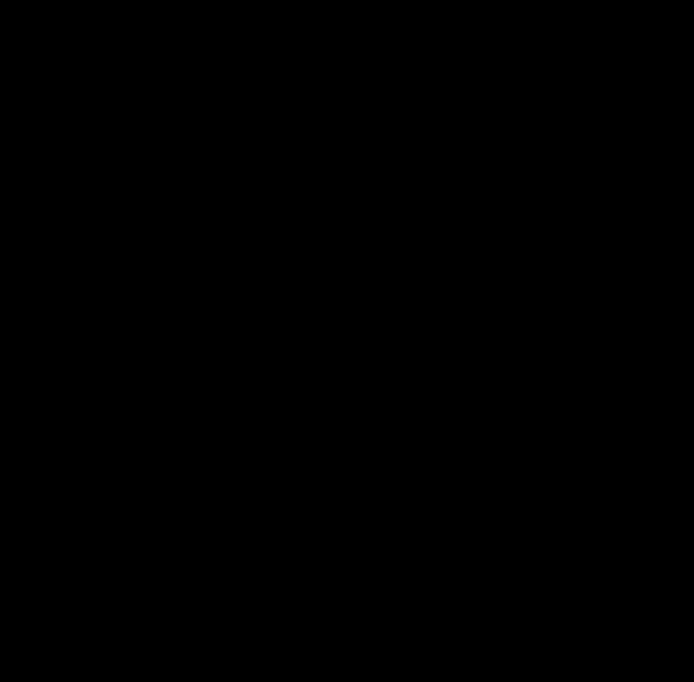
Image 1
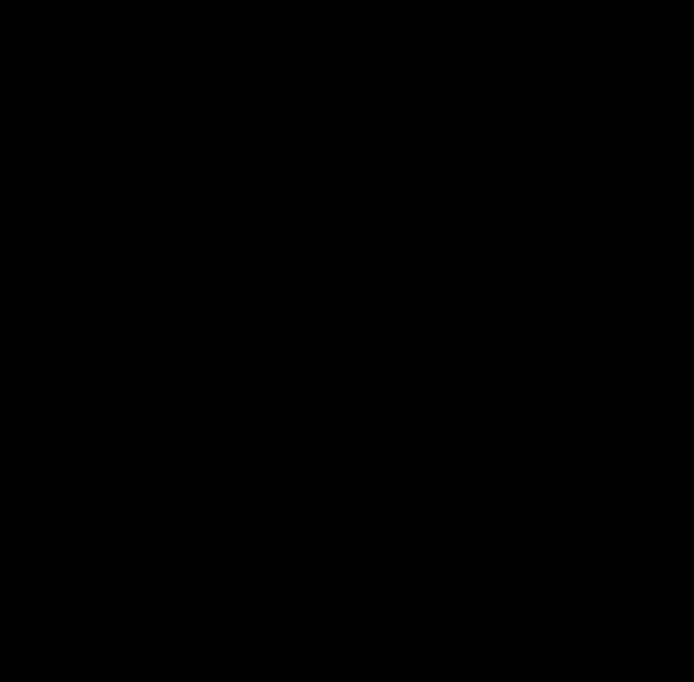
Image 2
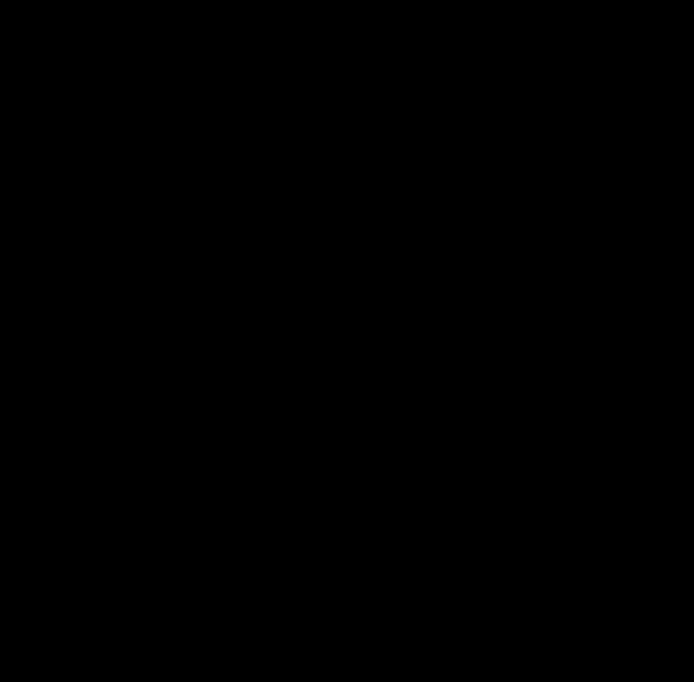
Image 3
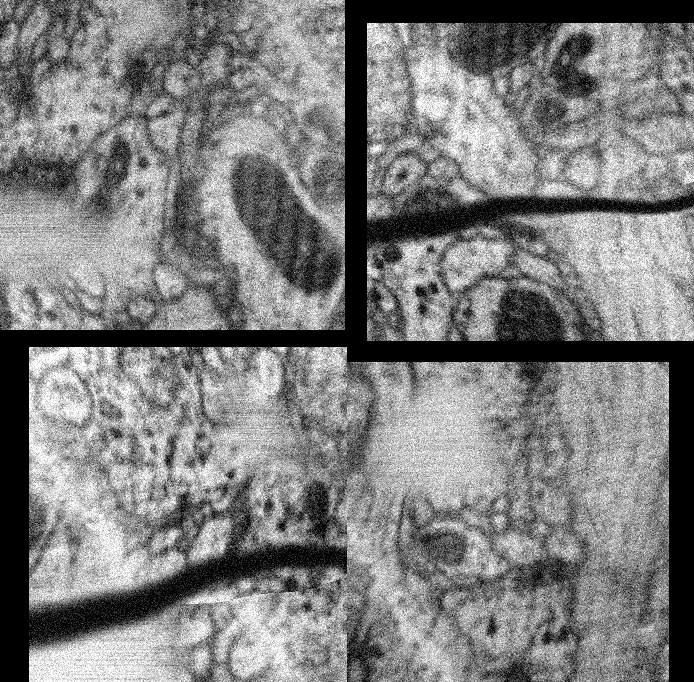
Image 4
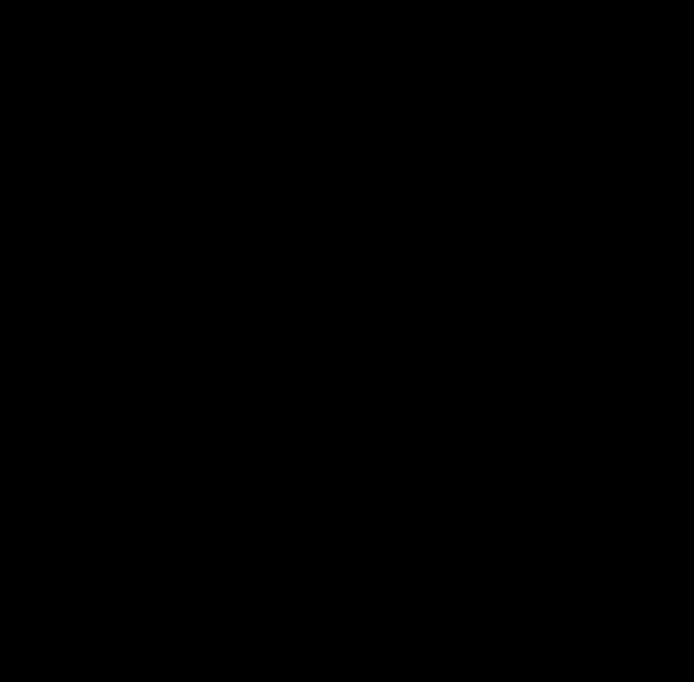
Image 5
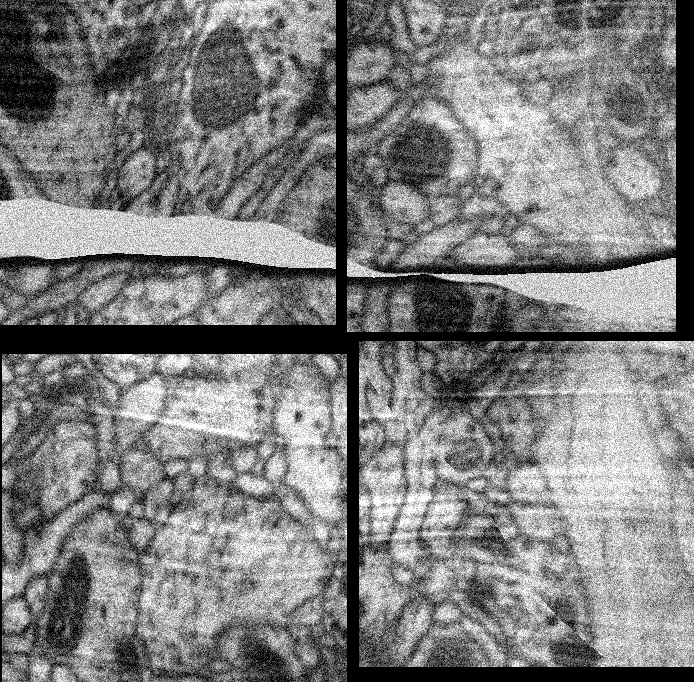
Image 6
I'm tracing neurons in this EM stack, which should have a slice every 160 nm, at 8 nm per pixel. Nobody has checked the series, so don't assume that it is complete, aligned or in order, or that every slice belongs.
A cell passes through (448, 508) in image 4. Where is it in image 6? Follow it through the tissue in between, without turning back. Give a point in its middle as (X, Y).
(445, 513)

